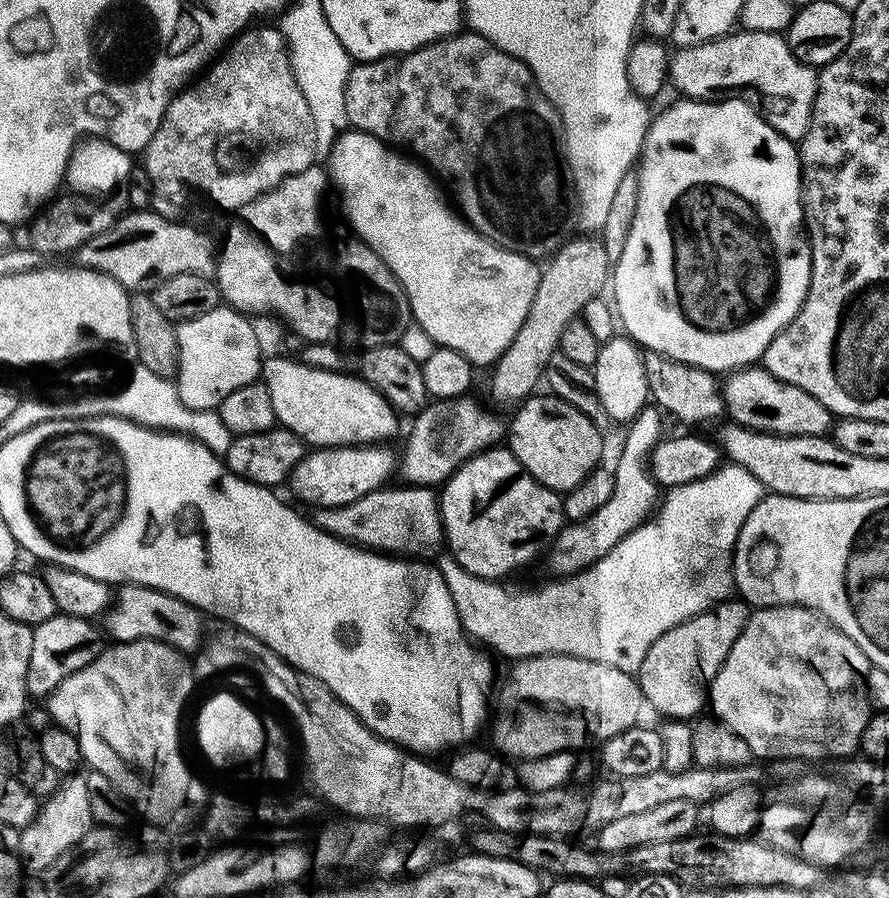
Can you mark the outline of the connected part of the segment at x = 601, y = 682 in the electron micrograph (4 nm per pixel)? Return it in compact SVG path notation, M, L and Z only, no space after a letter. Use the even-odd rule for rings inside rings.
M562 654L520 658L513 664L516 665L509 670L500 697L499 692L495 697L494 719L491 721L491 747L504 758L531 762L543 756L564 754L572 750L568 748L580 748L583 744L595 745L641 723L640 711L646 708L646 701L640 689L640 681L633 673L618 670L618 666L606 666L606 662Z

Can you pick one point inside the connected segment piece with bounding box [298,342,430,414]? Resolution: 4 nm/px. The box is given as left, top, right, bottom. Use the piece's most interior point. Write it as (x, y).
(388, 368)

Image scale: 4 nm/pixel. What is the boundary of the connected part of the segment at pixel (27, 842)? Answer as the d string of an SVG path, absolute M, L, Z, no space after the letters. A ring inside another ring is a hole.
M80 774L65 775L51 796L39 805L36 819L20 829L21 865L32 874L46 870L46 866L58 862L58 858L62 858L62 854L73 848L93 827L85 777Z

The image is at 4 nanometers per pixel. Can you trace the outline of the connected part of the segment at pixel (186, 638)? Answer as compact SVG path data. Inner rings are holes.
M145 584L123 585L115 593L107 612L102 617L102 627L115 643L129 644L135 640L157 640L168 644L181 654L189 654L205 643L206 621L199 608L188 604L180 596L171 596Z

